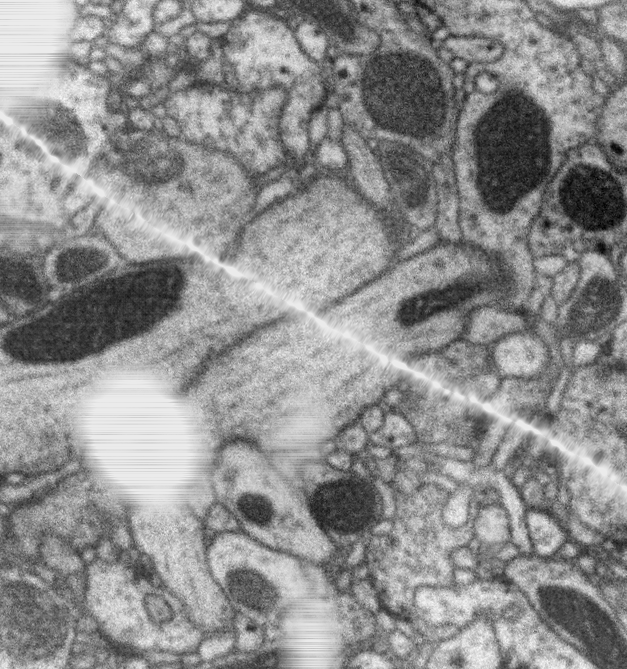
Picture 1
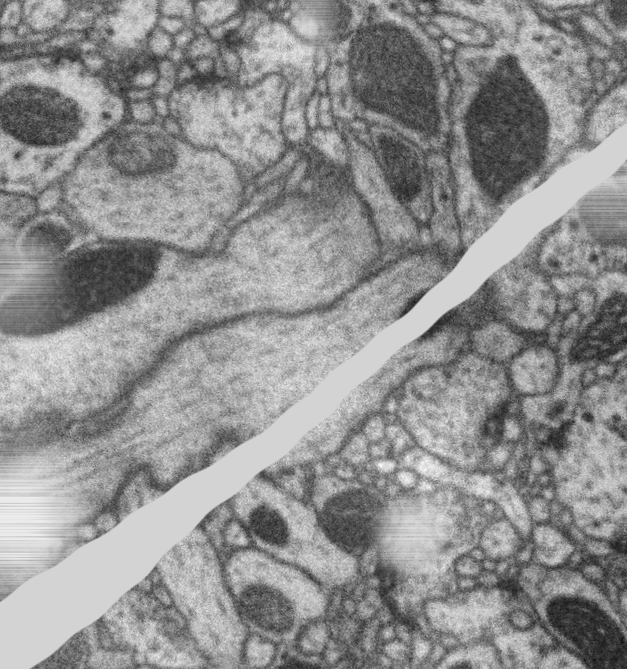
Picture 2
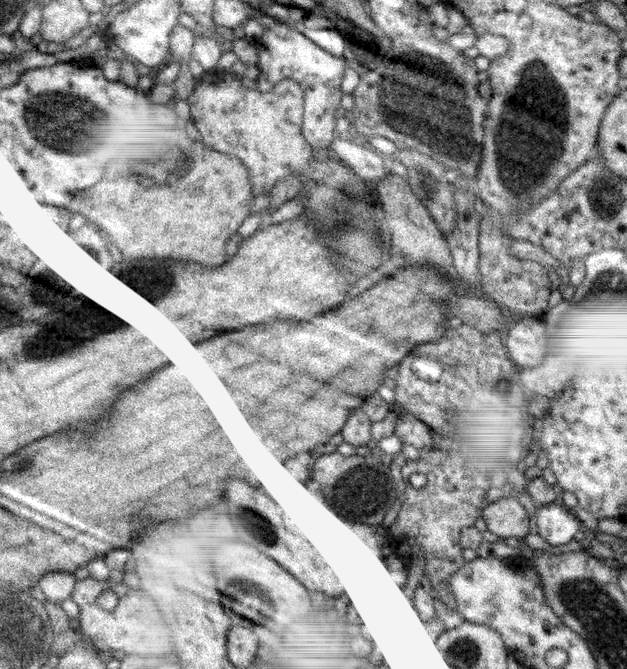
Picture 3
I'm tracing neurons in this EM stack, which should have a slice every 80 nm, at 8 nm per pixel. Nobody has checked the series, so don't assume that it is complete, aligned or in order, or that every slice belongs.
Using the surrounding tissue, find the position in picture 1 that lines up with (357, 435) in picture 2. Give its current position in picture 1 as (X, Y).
(353, 427)

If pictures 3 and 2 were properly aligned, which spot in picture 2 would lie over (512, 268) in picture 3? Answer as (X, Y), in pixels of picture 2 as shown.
(518, 289)

